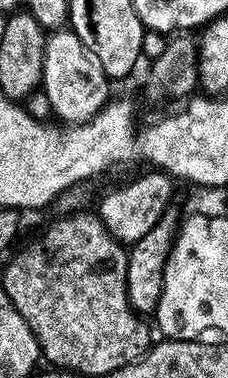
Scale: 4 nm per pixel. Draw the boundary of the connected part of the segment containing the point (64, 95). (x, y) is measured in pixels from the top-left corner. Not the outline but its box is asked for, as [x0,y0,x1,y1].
[42,27,110,125]

